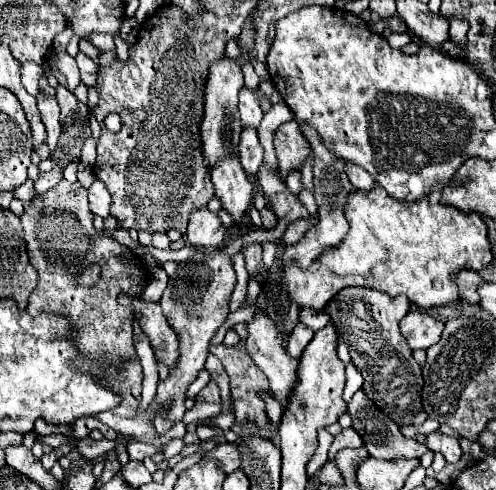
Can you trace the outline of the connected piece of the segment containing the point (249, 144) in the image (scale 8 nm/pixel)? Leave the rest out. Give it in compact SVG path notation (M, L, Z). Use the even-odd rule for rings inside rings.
M251 126L243 128L239 150L241 150L243 170L249 172L249 174L255 174L259 170L261 162L263 162L263 146L259 142L259 136L257 136L255 128L251 128Z

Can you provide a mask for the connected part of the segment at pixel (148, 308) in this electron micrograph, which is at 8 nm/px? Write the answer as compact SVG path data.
M119 296L121 304L131 304L135 312L141 312L141 328L147 334L155 358L165 364L169 370L177 366L179 360L179 344L177 332L171 330L169 322L165 320L161 306L153 302L143 302L139 296Z

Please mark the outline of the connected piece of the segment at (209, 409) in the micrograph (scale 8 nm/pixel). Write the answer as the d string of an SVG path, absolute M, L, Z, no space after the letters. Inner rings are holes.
M200 403L195 404L192 409L187 410L183 417L183 422L189 424L194 421L215 418L221 413L220 404Z

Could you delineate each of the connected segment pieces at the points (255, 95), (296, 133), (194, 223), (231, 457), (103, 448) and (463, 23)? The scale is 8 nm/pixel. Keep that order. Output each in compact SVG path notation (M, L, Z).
M247 86L241 88L239 92L239 114L241 114L241 124L247 126L259 126L261 118L263 118L263 112L261 112L261 106L259 106L259 100L265 98L265 94L257 88L257 90L251 90Z
M293 120L281 124L279 130L275 132L275 152L277 152L283 182L287 180L287 176L291 172L301 170L305 160L309 158L309 154L311 154L309 142Z
M207 208L191 214L191 224L187 226L185 238L195 248L219 248L225 240L227 230L219 222L215 212L209 212Z
M235 440L233 444L229 444L229 442L225 442L225 444L221 444L221 446L217 446L215 450L211 450L209 454L205 454L205 456L215 456L215 460L223 460L223 470L227 470L229 474L231 472L235 472L235 470L239 470L239 466L241 466L241 454L239 454L239 442L241 440Z
M89 436L83 438L83 440L79 440L79 444L75 446L75 448L81 452L83 458L99 458L99 456L103 456L105 452L114 451L115 447L115 441L103 438L103 440L95 442L95 440L91 440Z
M457 16L449 18L449 36L451 36L451 42L457 48L461 48L461 50L467 44L467 30L469 30L469 22L467 20L457 18Z

